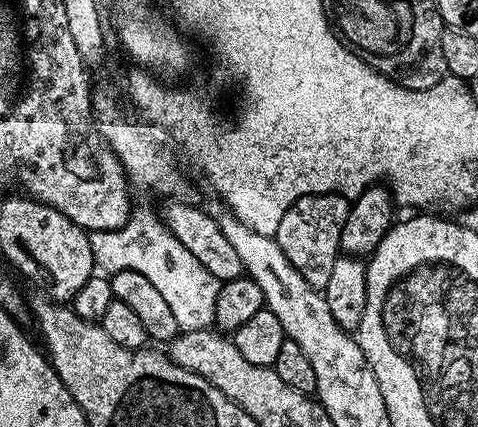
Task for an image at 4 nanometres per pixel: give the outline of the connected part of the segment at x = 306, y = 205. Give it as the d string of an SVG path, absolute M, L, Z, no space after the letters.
M319 192L313 196L303 196L282 214L282 222L278 222L278 230L274 238L290 258L290 266L310 282L310 286L323 289L326 282L330 282L330 273L334 270L334 262L342 255L340 251L340 239L342 238L342 226L346 222L346 214L350 207L347 196L341 196L339 192Z

